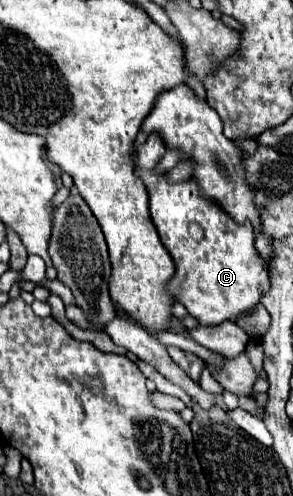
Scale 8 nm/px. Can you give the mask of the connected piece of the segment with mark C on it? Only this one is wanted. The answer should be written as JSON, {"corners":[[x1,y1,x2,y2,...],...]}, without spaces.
{"corners":[[135,169,135,175,147,187,153,225,177,267,169,291,185,305,189,315,201,325,219,325,255,307,261,295,269,291,269,275,255,249,253,225,233,221,217,201,201,195,193,179,169,183,169,175,157,169]]}

